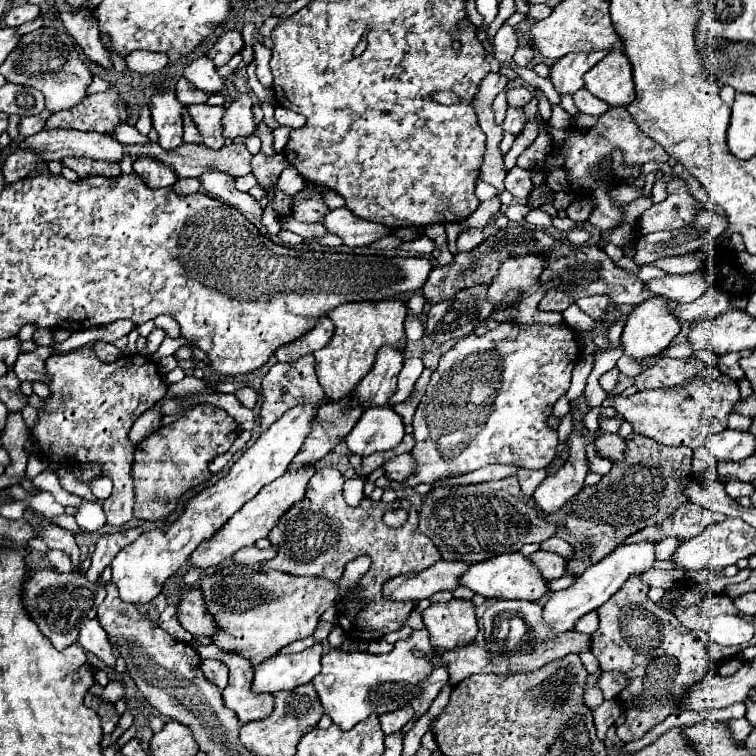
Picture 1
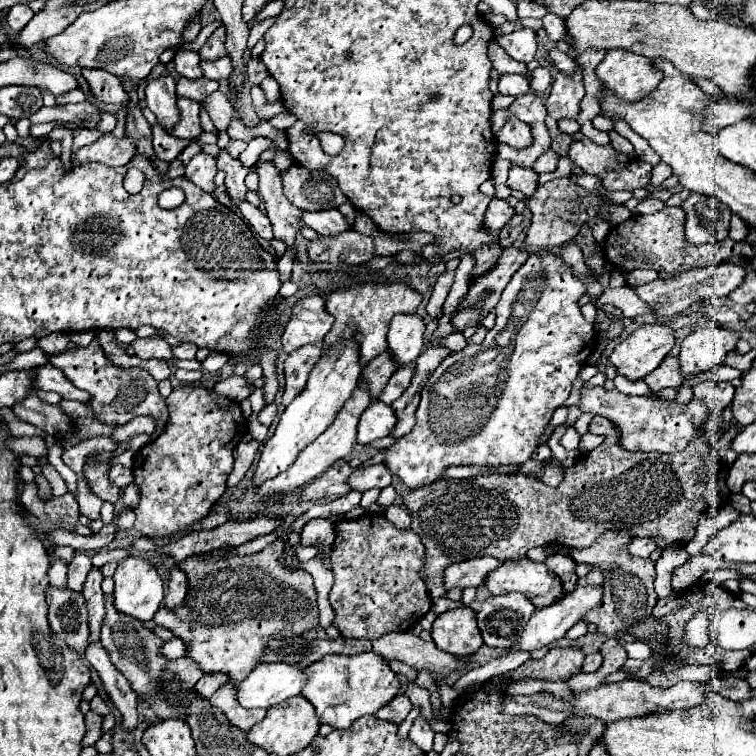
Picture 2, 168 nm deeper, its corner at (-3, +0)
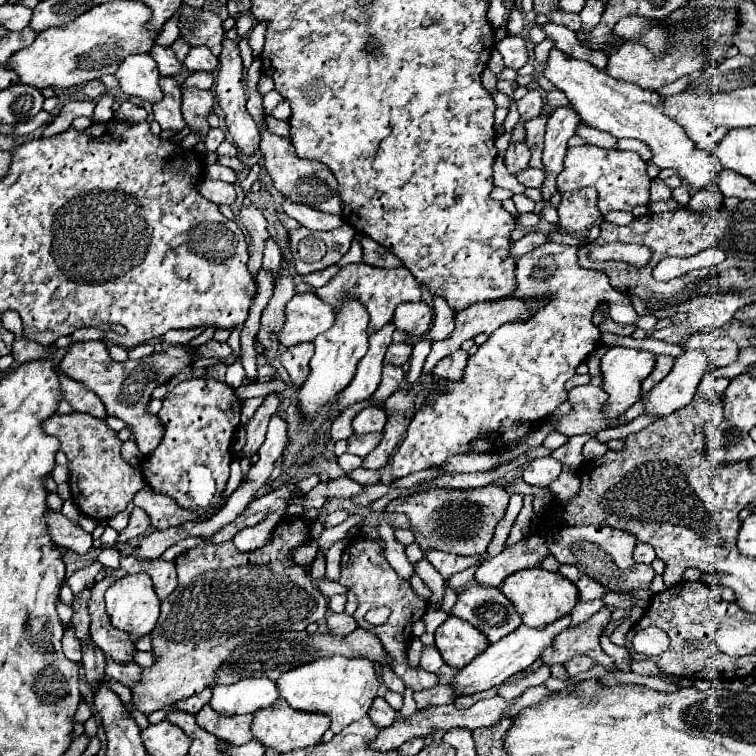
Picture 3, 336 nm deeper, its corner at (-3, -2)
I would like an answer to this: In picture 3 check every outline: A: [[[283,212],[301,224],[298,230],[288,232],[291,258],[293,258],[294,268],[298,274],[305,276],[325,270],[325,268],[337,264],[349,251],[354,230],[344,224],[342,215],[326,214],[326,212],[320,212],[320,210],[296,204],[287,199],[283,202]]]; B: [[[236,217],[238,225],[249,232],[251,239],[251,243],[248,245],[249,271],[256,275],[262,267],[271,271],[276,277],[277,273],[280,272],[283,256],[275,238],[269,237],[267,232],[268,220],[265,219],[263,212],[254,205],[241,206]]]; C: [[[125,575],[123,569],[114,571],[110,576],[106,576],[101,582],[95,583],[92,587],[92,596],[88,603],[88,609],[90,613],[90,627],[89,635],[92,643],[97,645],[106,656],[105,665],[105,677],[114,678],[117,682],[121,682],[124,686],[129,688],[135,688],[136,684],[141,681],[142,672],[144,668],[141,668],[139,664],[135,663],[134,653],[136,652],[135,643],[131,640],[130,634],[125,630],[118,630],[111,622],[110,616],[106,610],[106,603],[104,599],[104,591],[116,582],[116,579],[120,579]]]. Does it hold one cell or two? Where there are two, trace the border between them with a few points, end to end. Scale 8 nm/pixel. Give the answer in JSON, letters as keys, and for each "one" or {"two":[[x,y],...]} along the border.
{"A":{"two":[[344,225],[327,230],[313,230],[301,227]]},"B":{"two":[[268,237],[263,243],[262,266]]},"C":{"two":[[106,659],[110,658],[116,663],[134,663]]}}

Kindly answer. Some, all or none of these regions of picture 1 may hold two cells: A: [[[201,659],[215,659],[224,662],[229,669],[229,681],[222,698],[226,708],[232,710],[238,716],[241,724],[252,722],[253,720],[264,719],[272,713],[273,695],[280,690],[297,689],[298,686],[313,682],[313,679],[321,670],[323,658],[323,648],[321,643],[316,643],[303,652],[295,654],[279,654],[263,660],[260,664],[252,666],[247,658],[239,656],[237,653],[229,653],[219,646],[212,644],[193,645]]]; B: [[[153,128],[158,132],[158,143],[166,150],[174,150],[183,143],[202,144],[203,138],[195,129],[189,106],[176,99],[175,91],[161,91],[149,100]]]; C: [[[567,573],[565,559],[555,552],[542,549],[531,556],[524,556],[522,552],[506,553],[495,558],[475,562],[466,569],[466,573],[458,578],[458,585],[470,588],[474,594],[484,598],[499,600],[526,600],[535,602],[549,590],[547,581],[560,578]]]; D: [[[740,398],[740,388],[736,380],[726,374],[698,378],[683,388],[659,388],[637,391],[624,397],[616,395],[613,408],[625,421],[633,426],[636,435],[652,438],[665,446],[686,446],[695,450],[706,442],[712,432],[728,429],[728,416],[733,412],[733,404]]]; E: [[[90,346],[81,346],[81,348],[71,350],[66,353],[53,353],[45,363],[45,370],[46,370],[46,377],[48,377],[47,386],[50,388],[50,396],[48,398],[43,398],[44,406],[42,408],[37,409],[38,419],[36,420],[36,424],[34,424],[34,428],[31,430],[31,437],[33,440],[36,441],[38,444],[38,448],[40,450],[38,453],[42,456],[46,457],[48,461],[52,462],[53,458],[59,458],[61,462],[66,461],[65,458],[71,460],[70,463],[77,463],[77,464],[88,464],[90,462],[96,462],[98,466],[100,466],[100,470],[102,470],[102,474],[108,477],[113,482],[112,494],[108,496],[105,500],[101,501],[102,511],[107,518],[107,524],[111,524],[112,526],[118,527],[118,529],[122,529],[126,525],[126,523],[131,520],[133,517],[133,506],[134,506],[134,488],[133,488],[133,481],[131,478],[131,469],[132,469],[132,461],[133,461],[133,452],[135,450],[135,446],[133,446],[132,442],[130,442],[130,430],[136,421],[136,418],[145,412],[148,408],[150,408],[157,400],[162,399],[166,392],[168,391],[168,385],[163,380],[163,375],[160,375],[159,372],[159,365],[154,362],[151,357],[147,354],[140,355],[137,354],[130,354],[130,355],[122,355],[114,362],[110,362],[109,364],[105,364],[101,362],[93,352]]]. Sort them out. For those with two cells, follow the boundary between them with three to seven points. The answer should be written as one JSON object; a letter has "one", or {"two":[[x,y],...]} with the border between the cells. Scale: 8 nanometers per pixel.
{"A":{"two":[[255,666],[250,687],[255,692],[269,692],[273,694]]},"B":{"two":[[183,105],[182,124],[183,142]]},"C":{"two":[[527,557],[537,569],[547,580]]},"D":"one","E":"one"}

